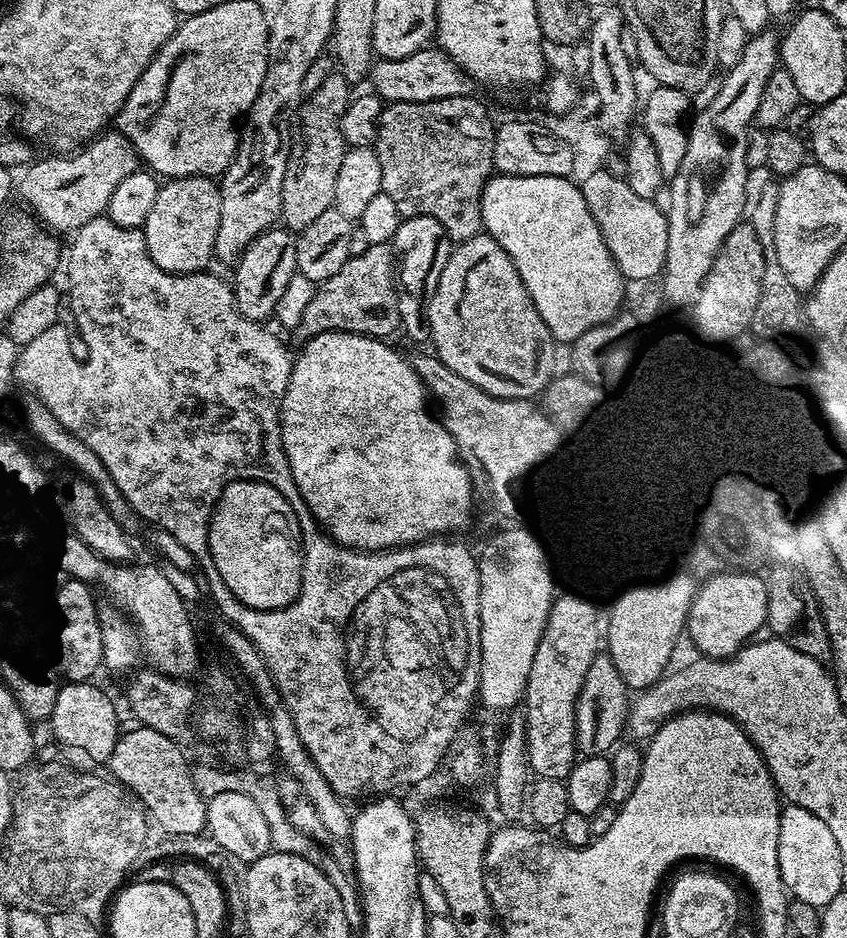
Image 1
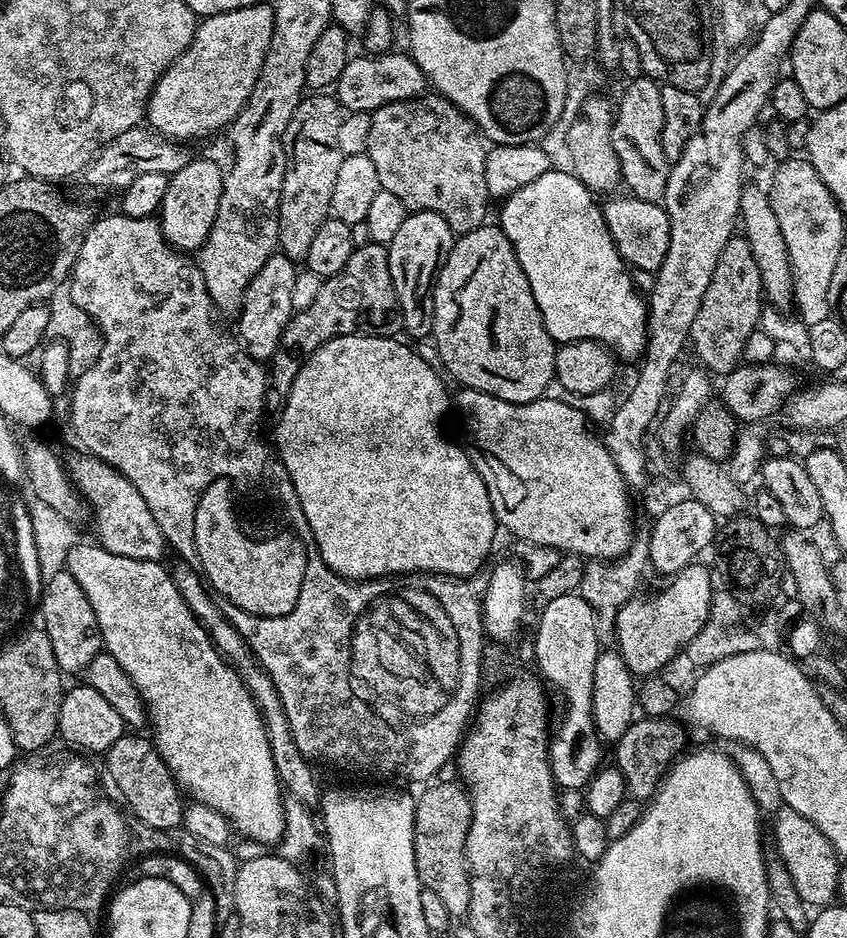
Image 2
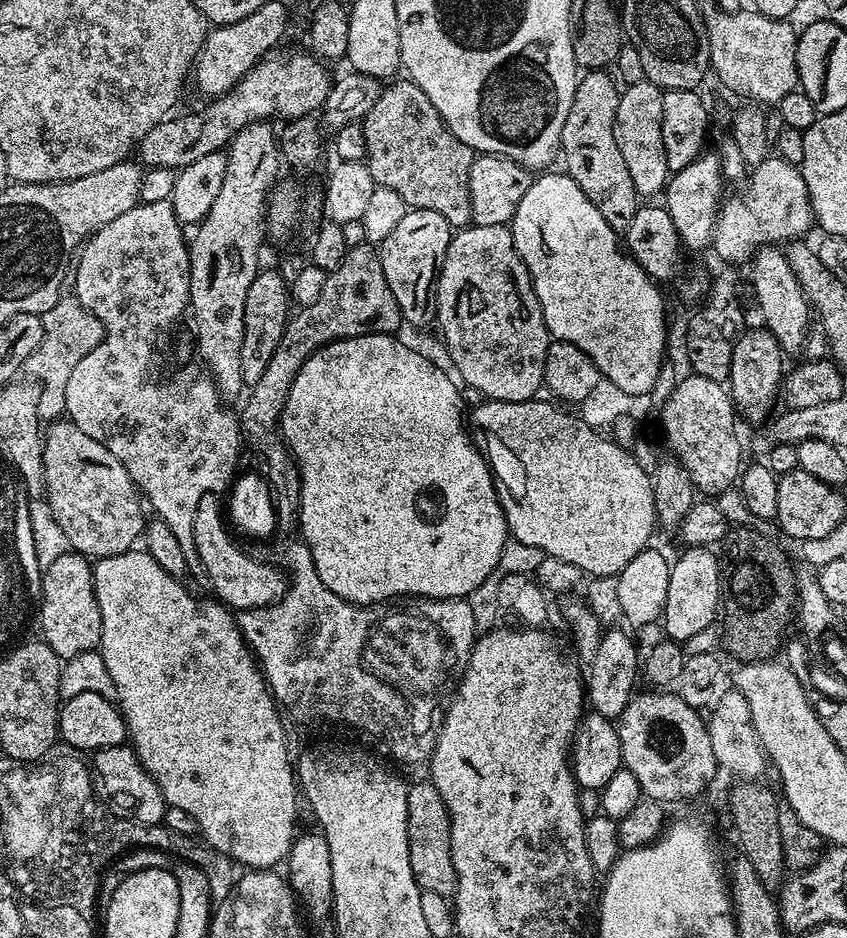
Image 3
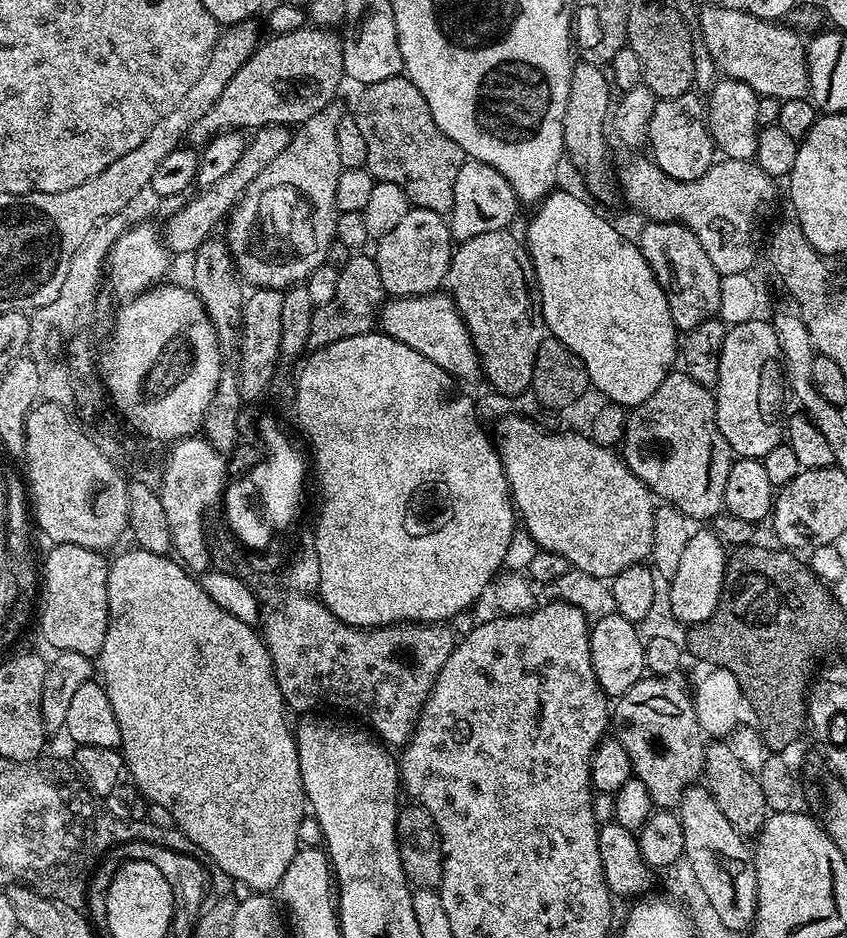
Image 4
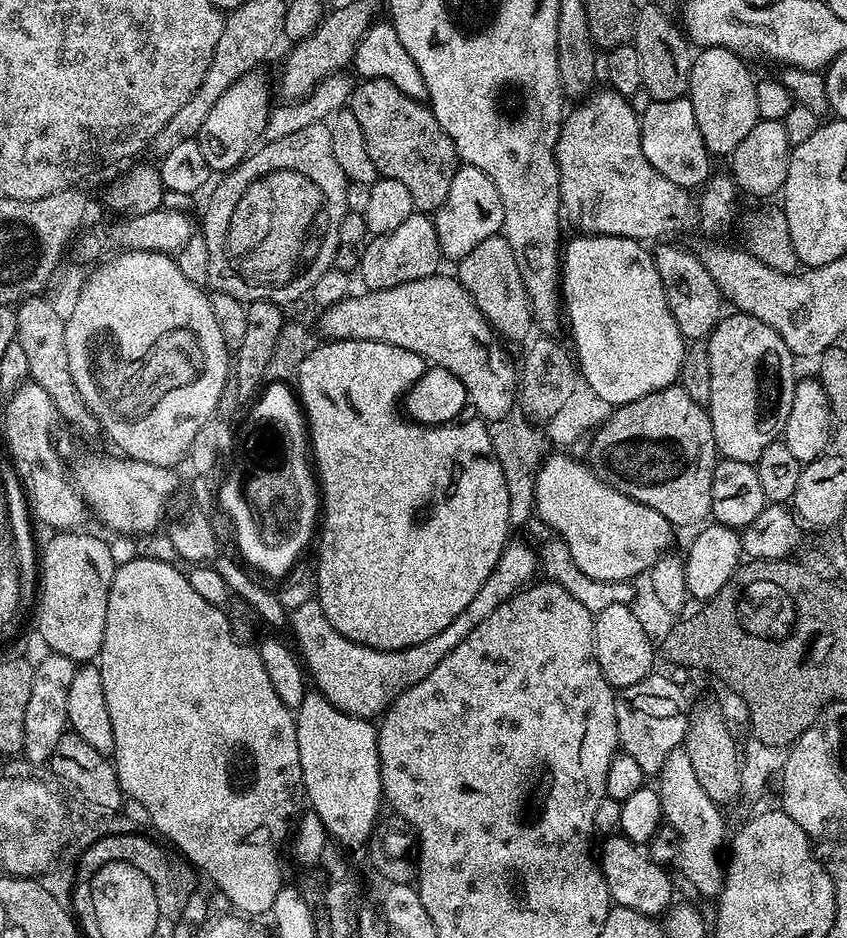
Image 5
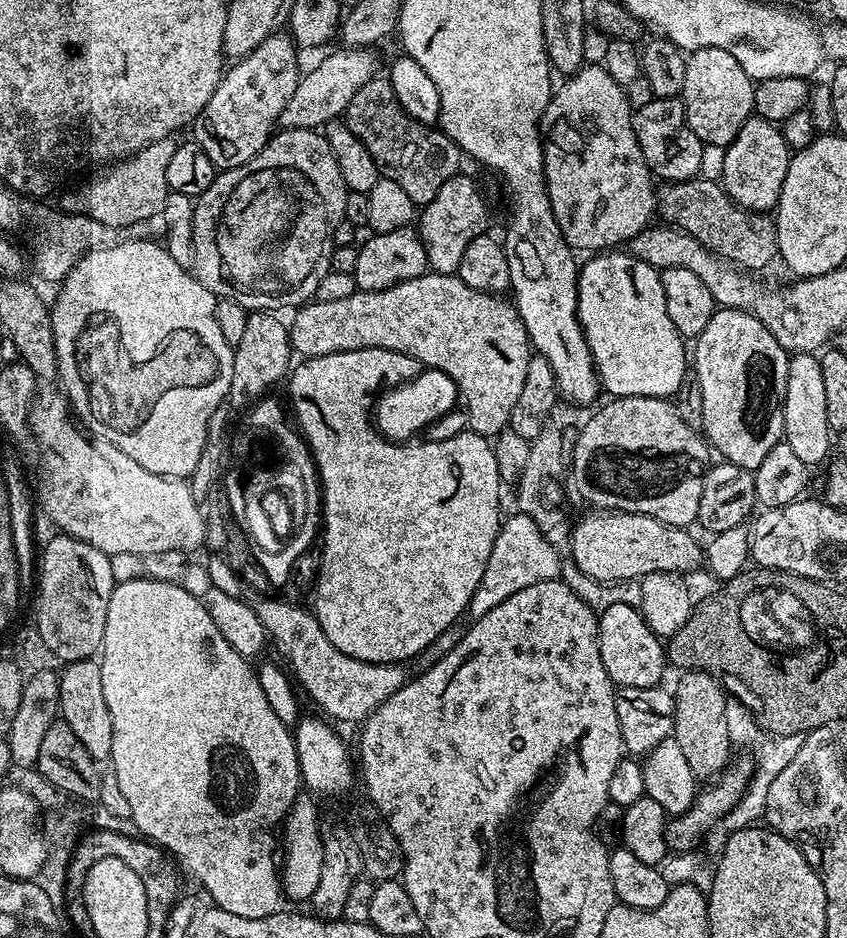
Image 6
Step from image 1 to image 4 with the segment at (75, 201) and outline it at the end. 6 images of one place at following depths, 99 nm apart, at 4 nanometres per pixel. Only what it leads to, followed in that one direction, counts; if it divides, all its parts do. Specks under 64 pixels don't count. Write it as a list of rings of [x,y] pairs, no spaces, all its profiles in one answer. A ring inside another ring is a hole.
[[[305,26],[265,39],[256,53],[230,78],[222,98],[194,122],[187,143],[203,146],[219,132],[255,130],[271,124],[299,126],[329,107],[346,77],[342,66],[343,39],[333,29]]]

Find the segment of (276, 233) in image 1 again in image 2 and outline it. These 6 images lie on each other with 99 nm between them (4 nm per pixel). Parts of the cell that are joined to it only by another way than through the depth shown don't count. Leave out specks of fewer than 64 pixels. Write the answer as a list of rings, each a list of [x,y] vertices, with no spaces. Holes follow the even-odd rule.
[[[273,254],[246,286],[238,311],[240,318],[238,339],[244,351],[255,360],[271,361],[274,350],[282,338],[282,330],[286,330],[290,322],[294,311],[292,298],[297,271],[297,265],[288,256]]]

